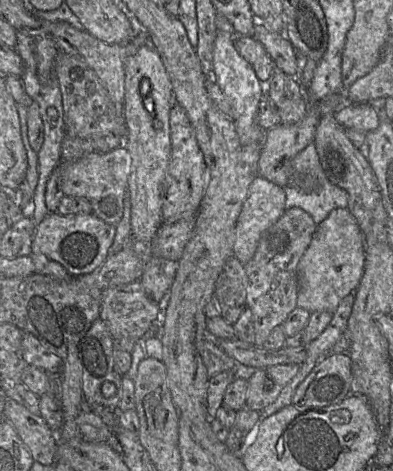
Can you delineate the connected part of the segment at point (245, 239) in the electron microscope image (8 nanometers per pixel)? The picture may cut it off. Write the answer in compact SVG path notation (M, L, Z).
M257 175L248 188L248 194L235 226L233 255L245 265L255 254L262 234L273 225L285 211L286 194L283 187Z

